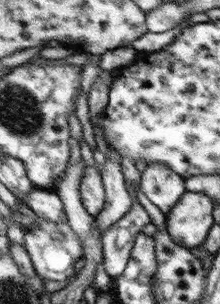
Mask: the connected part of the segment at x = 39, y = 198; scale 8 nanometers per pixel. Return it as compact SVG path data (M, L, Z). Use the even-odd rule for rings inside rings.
M33 186L23 199L39 219L48 221L67 221L66 212L62 200L55 192L46 191Z

